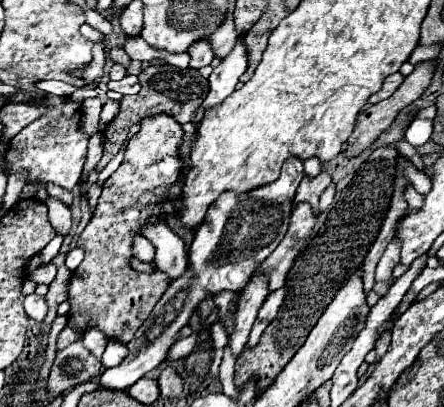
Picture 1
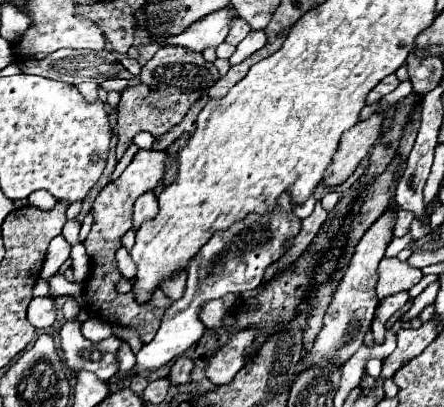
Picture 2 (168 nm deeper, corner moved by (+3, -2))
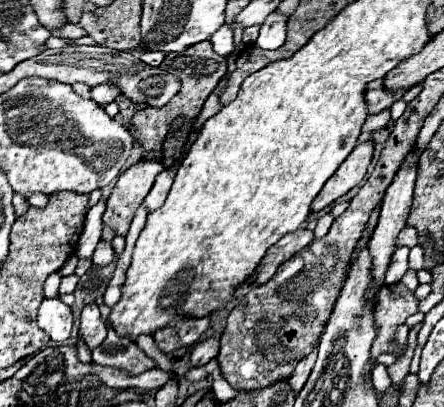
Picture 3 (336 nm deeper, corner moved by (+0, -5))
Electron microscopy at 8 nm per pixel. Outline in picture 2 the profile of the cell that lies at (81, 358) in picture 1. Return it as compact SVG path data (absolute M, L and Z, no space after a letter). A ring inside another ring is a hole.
M67 321L59 329L59 339L63 361L75 377L79 375L79 371L91 371L101 381L107 381L119 371L115 363L115 353L121 341L117 337L109 337L101 343L91 343L83 337L79 321Z

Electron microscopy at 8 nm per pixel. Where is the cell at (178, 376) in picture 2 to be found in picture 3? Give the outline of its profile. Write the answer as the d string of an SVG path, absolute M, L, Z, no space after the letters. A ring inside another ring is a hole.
M220 334L212 336L212 338L206 338L204 342L196 344L194 346L194 352L192 352L192 366L204 366L208 364L210 360L214 360L220 352Z

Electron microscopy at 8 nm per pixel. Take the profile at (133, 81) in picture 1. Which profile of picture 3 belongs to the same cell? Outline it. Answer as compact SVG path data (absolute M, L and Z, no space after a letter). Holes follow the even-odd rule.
M98 84L98 86L92 86L90 90L92 90L92 96L90 98L96 104L100 104L100 106L106 106L106 104L114 102L116 96L120 94L120 90L114 84Z

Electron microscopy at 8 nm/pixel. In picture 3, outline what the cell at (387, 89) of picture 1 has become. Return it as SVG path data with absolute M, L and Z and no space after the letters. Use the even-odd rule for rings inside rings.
M372 80L366 86L366 104L368 104L370 114L378 114L378 112L390 108L392 102L396 102L400 98L402 98L402 92L388 92L382 86L382 80Z

